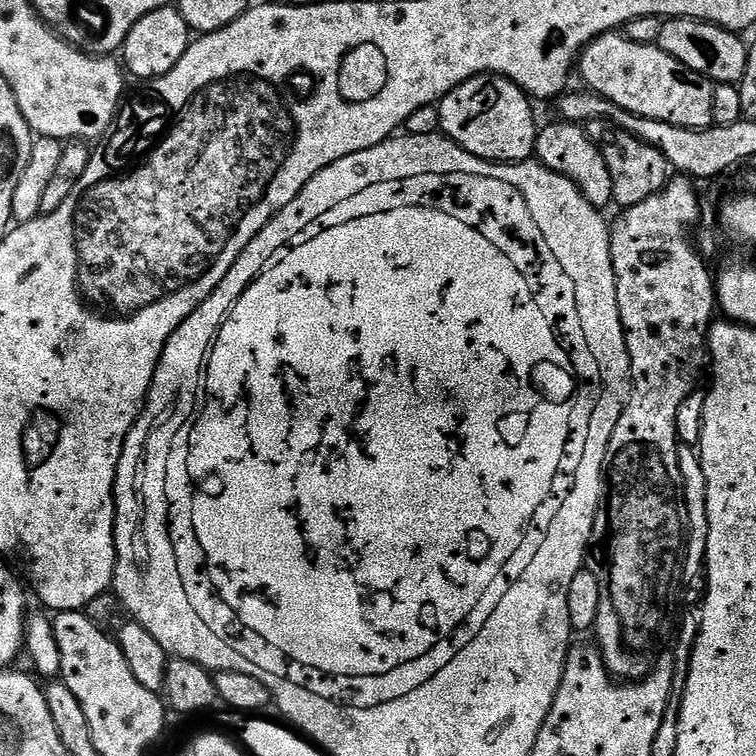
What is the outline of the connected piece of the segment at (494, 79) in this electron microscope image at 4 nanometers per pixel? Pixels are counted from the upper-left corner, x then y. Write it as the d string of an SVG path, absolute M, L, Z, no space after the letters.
M475 76L446 94L438 104L440 132L483 160L518 164L533 159L536 151L536 112L528 93L504 76Z

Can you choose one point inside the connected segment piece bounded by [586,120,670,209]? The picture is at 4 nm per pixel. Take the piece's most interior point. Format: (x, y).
(638, 170)

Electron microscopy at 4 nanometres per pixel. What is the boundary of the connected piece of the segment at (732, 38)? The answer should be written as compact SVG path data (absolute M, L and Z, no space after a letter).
M673 16L664 20L662 34L658 34L658 47L666 50L670 58L678 58L682 66L702 74L716 84L739 85L742 74L746 74L749 45L744 44L743 35L729 28L720 28L705 20L695 20L689 16Z

